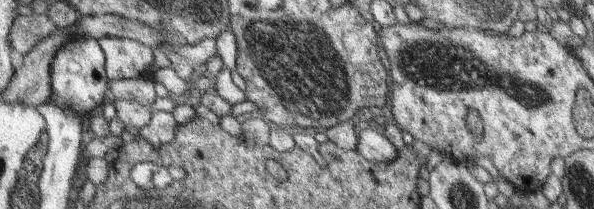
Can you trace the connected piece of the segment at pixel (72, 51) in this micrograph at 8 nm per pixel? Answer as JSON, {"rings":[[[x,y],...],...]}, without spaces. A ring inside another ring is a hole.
{"rings":[[[83,36],[78,40],[71,40],[57,52],[52,70],[54,75],[51,100],[59,102],[61,106],[73,106],[83,118],[86,114],[91,118],[93,114],[101,112],[107,92],[112,88],[107,61],[106,50],[100,39]]]}

